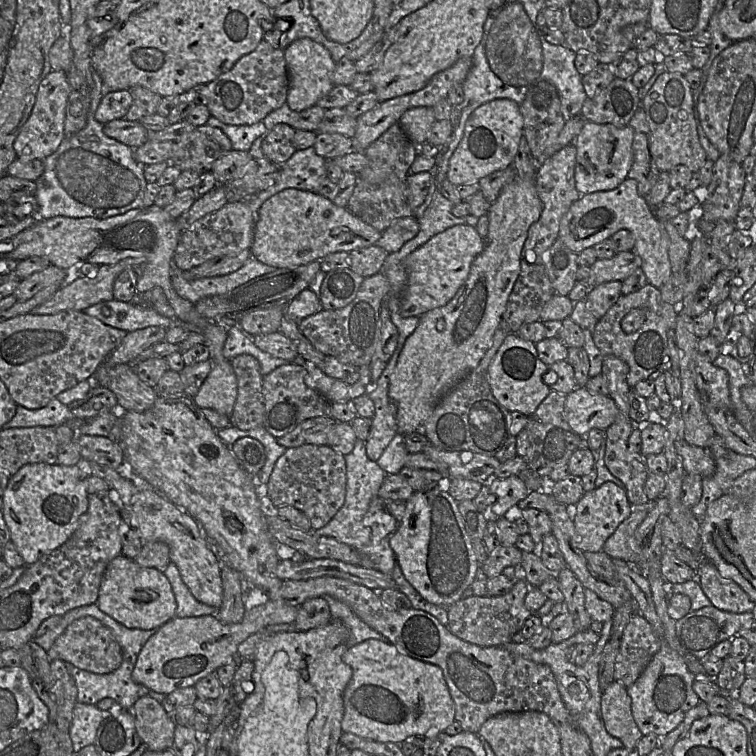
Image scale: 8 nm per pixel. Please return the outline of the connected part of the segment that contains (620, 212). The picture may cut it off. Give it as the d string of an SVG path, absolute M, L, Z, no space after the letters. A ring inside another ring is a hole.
M627 177L613 190L582 195L562 217L558 238L571 251L579 254L582 250L610 238L620 229L626 229L633 234L635 245L632 251L641 258L641 269L647 282L660 288L672 275L668 252L670 239L662 221L639 195L637 181L634 179Z

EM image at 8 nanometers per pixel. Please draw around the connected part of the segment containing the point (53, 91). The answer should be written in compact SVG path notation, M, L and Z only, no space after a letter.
M51 71L40 83L32 112L14 141L17 159L44 160L53 154L65 139L64 124L70 85L63 71Z

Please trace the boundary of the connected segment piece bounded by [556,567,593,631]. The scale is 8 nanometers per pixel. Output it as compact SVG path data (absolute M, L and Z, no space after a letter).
M569 567L556 573L556 579L578 631L589 629L593 620L585 609L585 588Z

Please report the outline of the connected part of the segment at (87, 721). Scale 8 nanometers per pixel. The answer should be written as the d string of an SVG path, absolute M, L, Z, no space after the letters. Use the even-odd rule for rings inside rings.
M76 702L69 730L74 752L78 753L82 748L94 744L100 724L111 714L95 705Z

